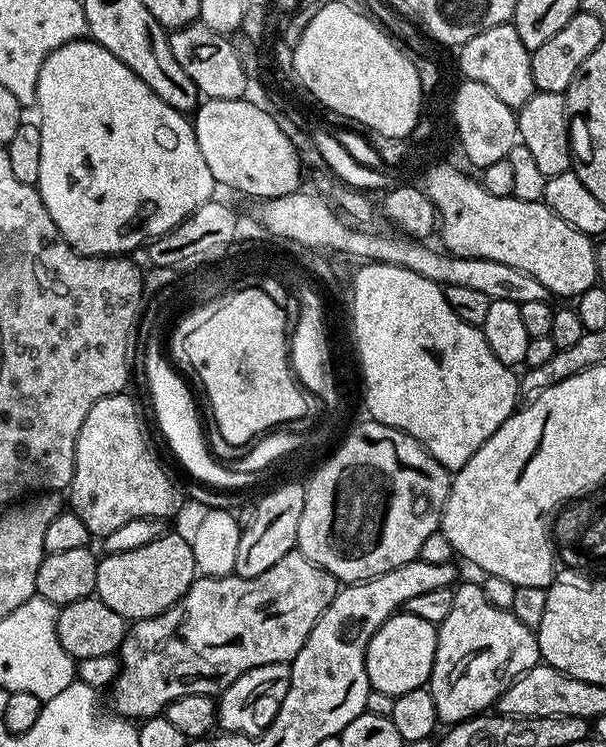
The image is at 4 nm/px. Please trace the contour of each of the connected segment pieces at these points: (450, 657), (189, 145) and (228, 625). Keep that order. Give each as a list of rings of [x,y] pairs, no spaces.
[[[457,583],[452,597],[454,606],[450,606],[450,614],[446,614],[446,618],[436,629],[434,666],[426,685],[428,693],[434,698],[437,721],[444,726],[460,724],[471,716],[487,713],[515,680],[541,663],[535,631],[518,622],[518,618],[509,609],[494,606],[494,602],[486,598],[479,583]]]
[[[91,38],[73,40],[49,54],[38,74],[35,107],[40,108],[38,123],[42,134],[42,166],[38,170],[40,197],[46,210],[50,210],[50,218],[54,218],[54,226],[58,226],[64,241],[83,256],[119,256],[132,254],[135,248],[143,249],[149,242],[174,230],[191,212],[198,210],[198,206],[213,199],[215,192],[212,191],[217,191],[218,185],[210,174],[210,166],[206,166],[202,150],[198,150],[193,121],[185,113],[166,106],[166,102],[162,102],[162,98],[158,98],[158,94],[154,94],[154,90],[150,90],[150,86],[146,86],[146,82],[142,82],[142,78],[138,78],[130,66],[114,58],[110,50]]]
[[[293,550],[290,554],[286,554],[286,558],[281,558],[278,562],[274,562],[274,566],[270,566],[270,570],[266,570],[266,574],[258,574],[258,578],[242,578],[235,574],[230,576],[200,576],[190,586],[190,590],[186,590],[184,597],[174,606],[170,606],[165,612],[158,614],[154,618],[135,621],[125,631],[124,641],[120,643],[120,651],[118,653],[120,674],[110,689],[112,700],[116,703],[116,708],[114,708],[115,715],[125,717],[133,722],[143,722],[150,719],[151,716],[161,715],[168,705],[173,704],[178,698],[183,696],[210,696],[216,698],[238,678],[242,678],[242,674],[246,674],[258,666],[289,663],[296,657],[298,650],[302,650],[310,630],[314,630],[318,618],[328,609],[330,602],[334,602],[337,591],[338,581],[326,570],[322,570],[317,564],[310,562],[310,558],[306,558],[298,550]]]

